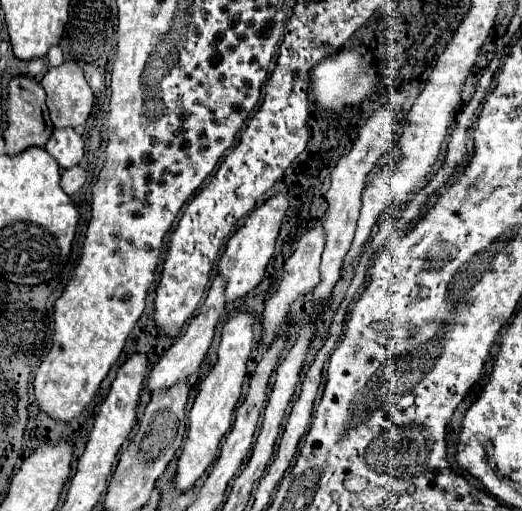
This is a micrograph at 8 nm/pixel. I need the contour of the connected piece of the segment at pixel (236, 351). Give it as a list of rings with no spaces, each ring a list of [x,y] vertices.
[[[237,313],[223,327],[221,345],[217,351],[219,359],[215,367],[211,369],[211,373],[201,383],[195,403],[189,411],[189,433],[187,433],[187,441],[183,445],[183,453],[177,463],[177,473],[173,477],[173,487],[179,495],[189,491],[195,485],[195,481],[205,473],[205,469],[213,463],[221,437],[231,427],[231,413],[241,395],[241,383],[247,373],[245,365],[251,355],[251,347],[253,347],[253,317],[249,313]]]

